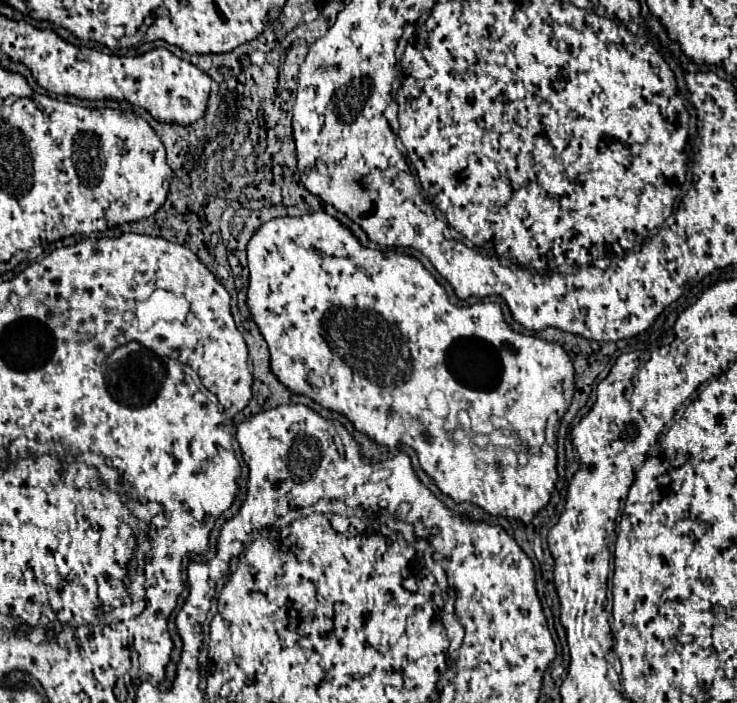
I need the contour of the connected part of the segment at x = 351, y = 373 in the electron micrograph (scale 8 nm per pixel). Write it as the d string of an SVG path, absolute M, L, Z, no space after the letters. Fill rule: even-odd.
M325 211L307 213L299 217L277 217L263 223L247 243L247 263L249 263L247 307L263 339L269 345L271 371L275 373L275 377L279 377L279 381L283 381L283 385L287 385L287 389L291 389L293 393L311 397L313 401L317 401L321 407L329 411L345 415L359 433L365 433L379 447L387 447L389 451L395 451L401 445L409 445L411 449L415 449L421 469L435 481L441 493L449 495L455 503L473 503L473 505L479 505L489 515L519 519L523 523L529 523L541 509L547 507L551 495L555 493L555 483L559 475L557 475L557 449L545 443L545 425L551 413L557 413L559 417L563 417L569 405L573 403L573 395L575 395L575 369L561 345L513 331L507 325L501 305L497 301L481 301L469 307L455 307L447 299L447 291L419 263L419 259L397 251L373 251L363 247L359 239L351 233L351 229L347 229L341 221L327 215ZM461 411L467 411L469 419L471 417L471 433L482 433L491 438L474 438L469 432L470 426L466 427L458 420Z

